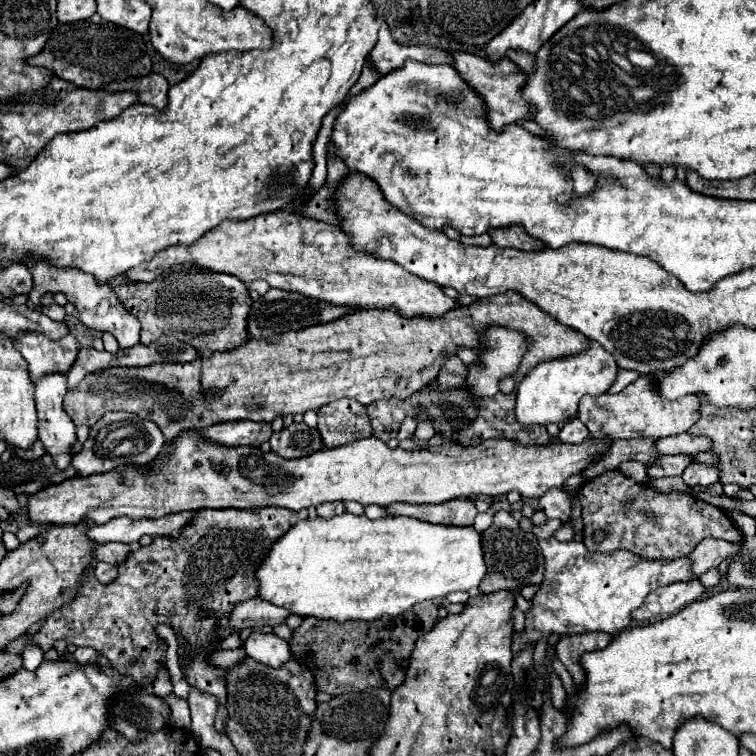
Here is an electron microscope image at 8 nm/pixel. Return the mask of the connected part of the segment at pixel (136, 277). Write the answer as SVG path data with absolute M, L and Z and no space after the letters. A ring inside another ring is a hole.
M272 211L260 215L260 219L240 221L224 221L220 227L214 227L198 239L192 247L168 247L156 255L156 259L142 263L136 271L130 271L128 277L132 281L148 283L156 279L160 273L170 269L174 263L192 261L198 267L212 269L216 273L228 273L238 277L244 283L262 279L270 287L296 291L306 297L314 297L318 301L326 301L332 305L348 305L348 307L392 307L400 315L428 315L440 317L454 307L454 299L446 297L442 289L424 281L394 261L378 259L368 251L356 251L352 247L350 237L336 225L306 219L298 213L288 211ZM318 231L332 231L336 237L336 245L330 253L322 253L314 245L314 235Z

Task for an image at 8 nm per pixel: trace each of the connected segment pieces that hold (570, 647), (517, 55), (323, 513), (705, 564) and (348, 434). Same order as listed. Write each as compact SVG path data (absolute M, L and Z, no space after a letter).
M584 633L584 635L566 635L564 639L558 641L556 645L556 655L558 659L564 663L564 667L570 671L576 687L584 687L586 681L586 673L580 665L580 657L586 651L594 651L594 649L604 649L608 647L608 643L612 641L612 635L608 633Z
M510 49L506 55L508 55L508 57L512 59L512 63L516 63L516 67L518 67L520 71L524 71L526 75L534 71L534 55L532 55L532 53L518 51L518 49Z
M324 503L324 505L316 507L316 513L318 513L320 517L324 517L324 519L336 517L336 515L340 515L340 513L344 513L344 511L346 511L346 509L344 509L344 503Z
M704 539L688 555L692 575L700 577L710 567L718 567L722 559L726 559L728 555L734 555L736 551L740 551L740 545L742 543L728 543L728 541L722 541L722 539Z
M352 399L332 401L318 409L318 431L326 447L338 447L350 441L372 437L366 405Z

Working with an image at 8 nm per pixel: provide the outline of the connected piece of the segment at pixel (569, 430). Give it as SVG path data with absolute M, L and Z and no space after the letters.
M570 419L562 425L558 437L564 443L582 443L582 439L590 437L590 431L584 427L584 423L580 419Z

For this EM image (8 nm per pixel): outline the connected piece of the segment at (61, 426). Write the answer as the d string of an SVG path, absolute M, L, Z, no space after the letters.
M50 375L48 379L40 379L36 383L36 409L38 409L38 439L44 443L44 449L52 455L54 465L58 471L64 471L72 463L72 445L76 443L76 427L72 419L62 409L62 401L66 395L66 377L64 375Z

